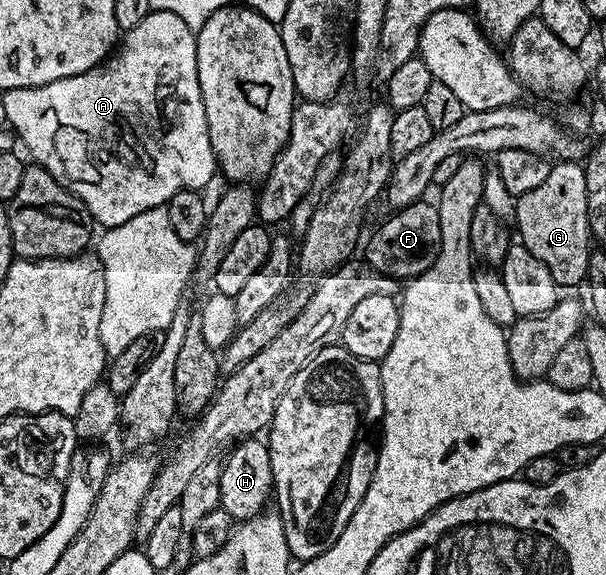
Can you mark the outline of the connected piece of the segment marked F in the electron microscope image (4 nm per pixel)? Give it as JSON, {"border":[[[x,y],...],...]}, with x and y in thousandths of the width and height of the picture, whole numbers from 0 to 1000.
{"border":[[[695,348],[675,358],[658,360],[607,414],[607,430],[597,442],[606,456],[625,473],[655,487],[688,483],[716,452],[729,424],[729,390],[718,357],[706,348]]]}

